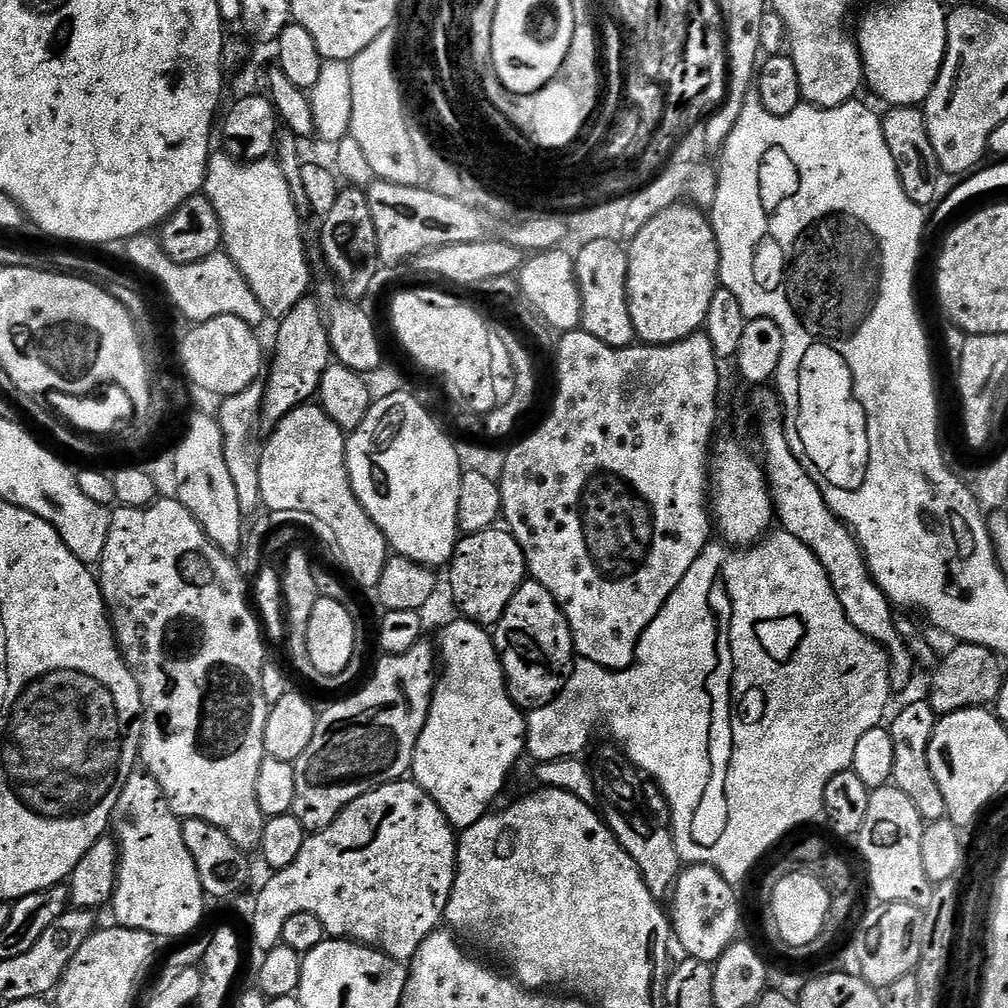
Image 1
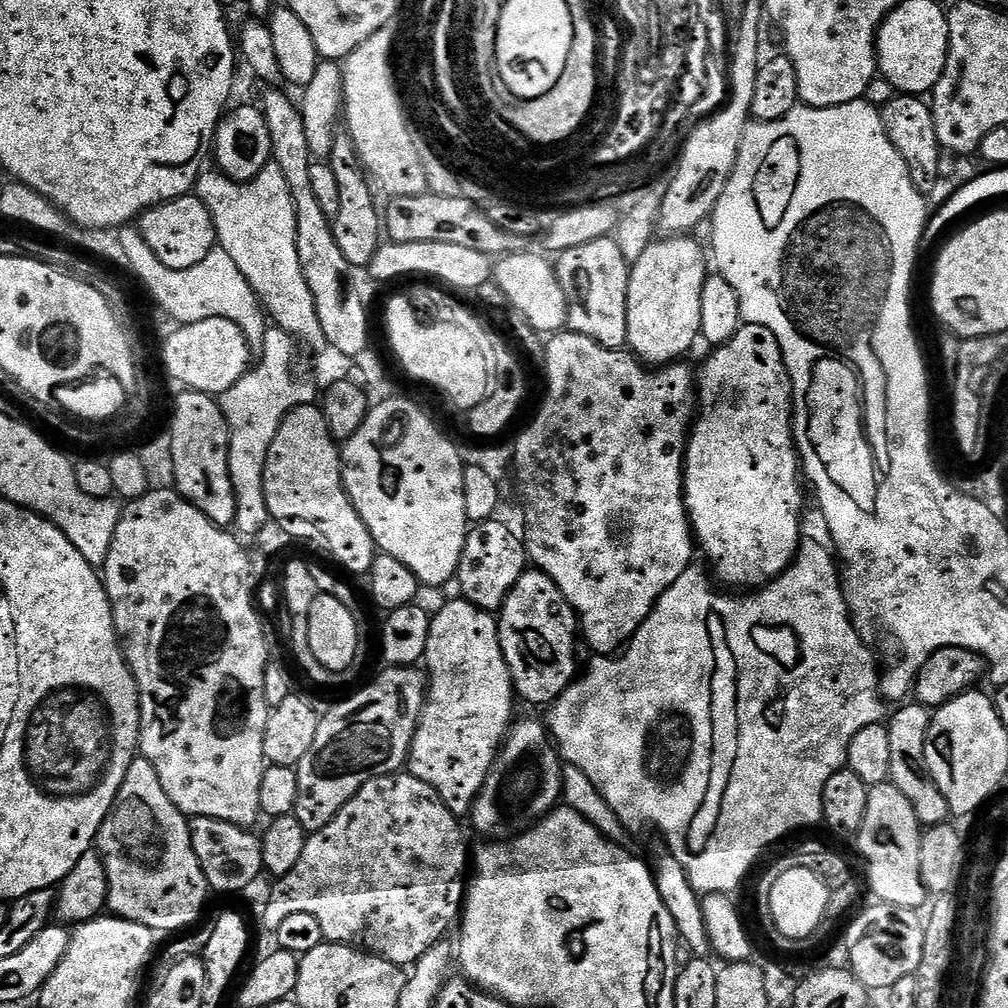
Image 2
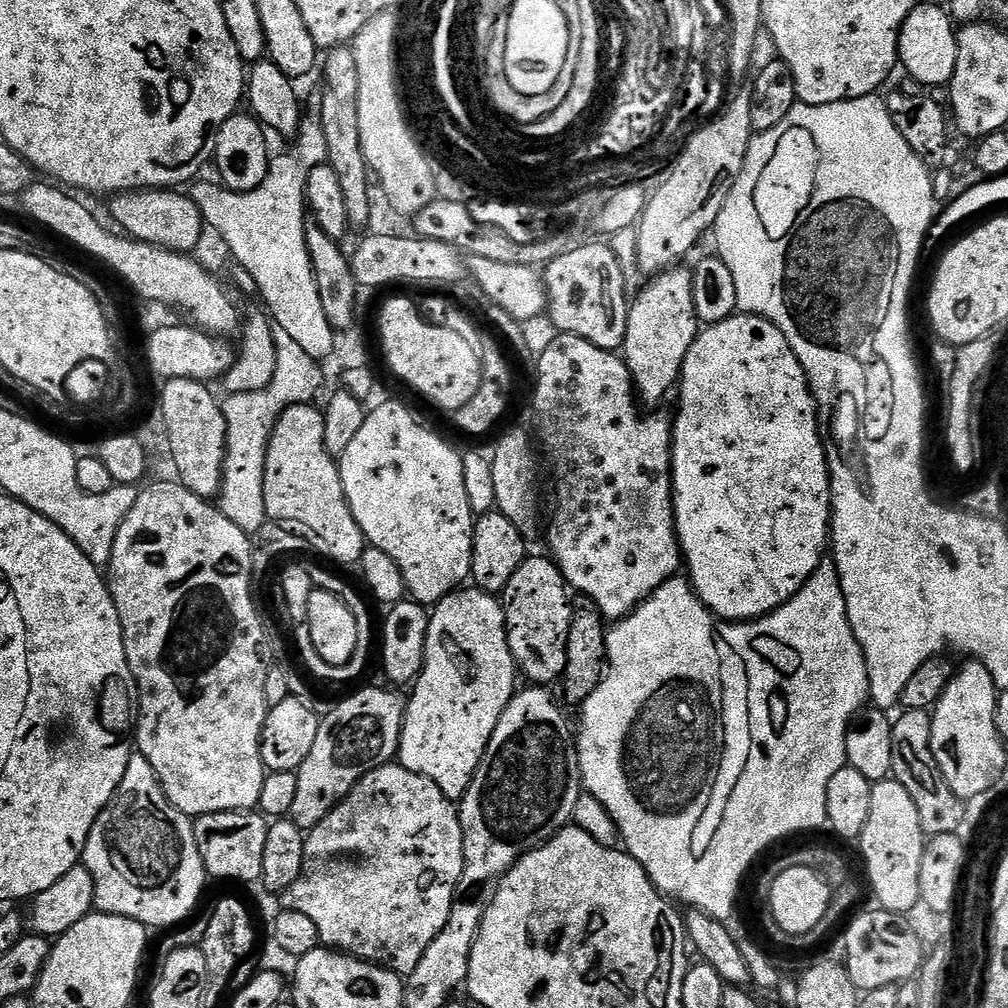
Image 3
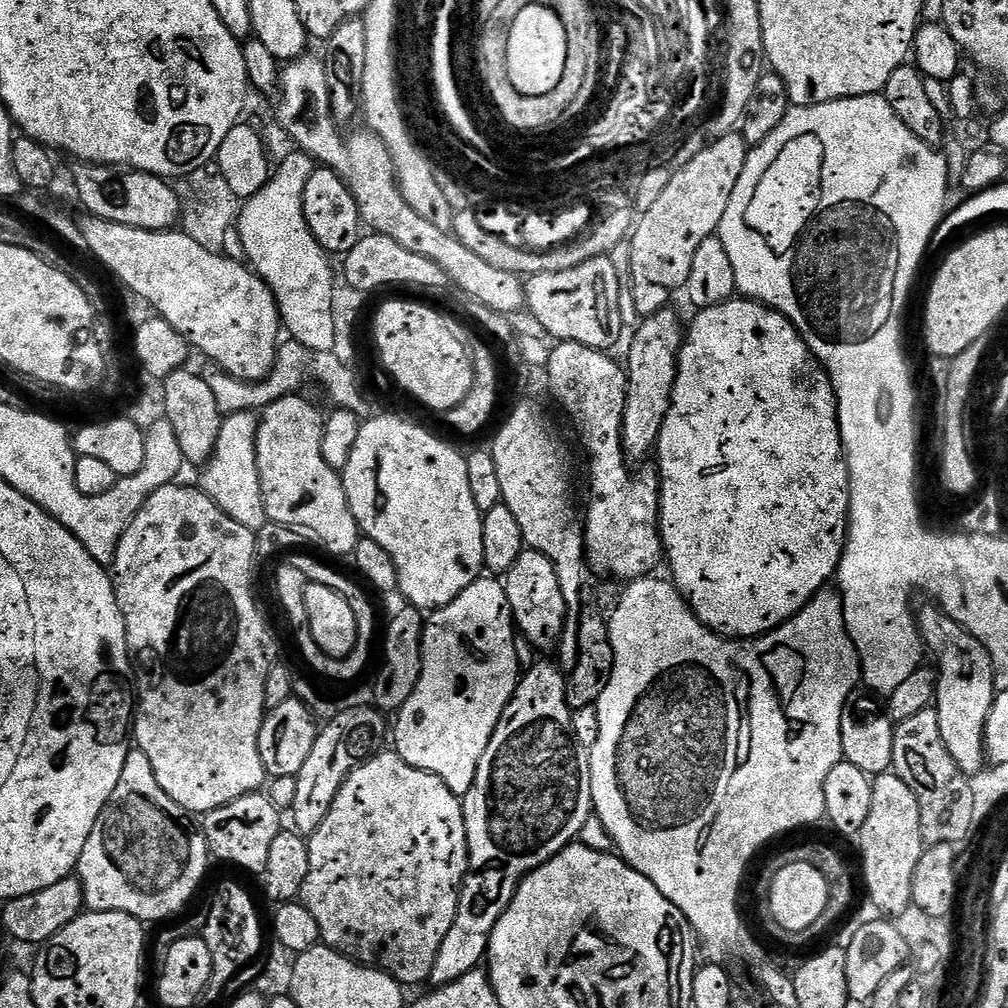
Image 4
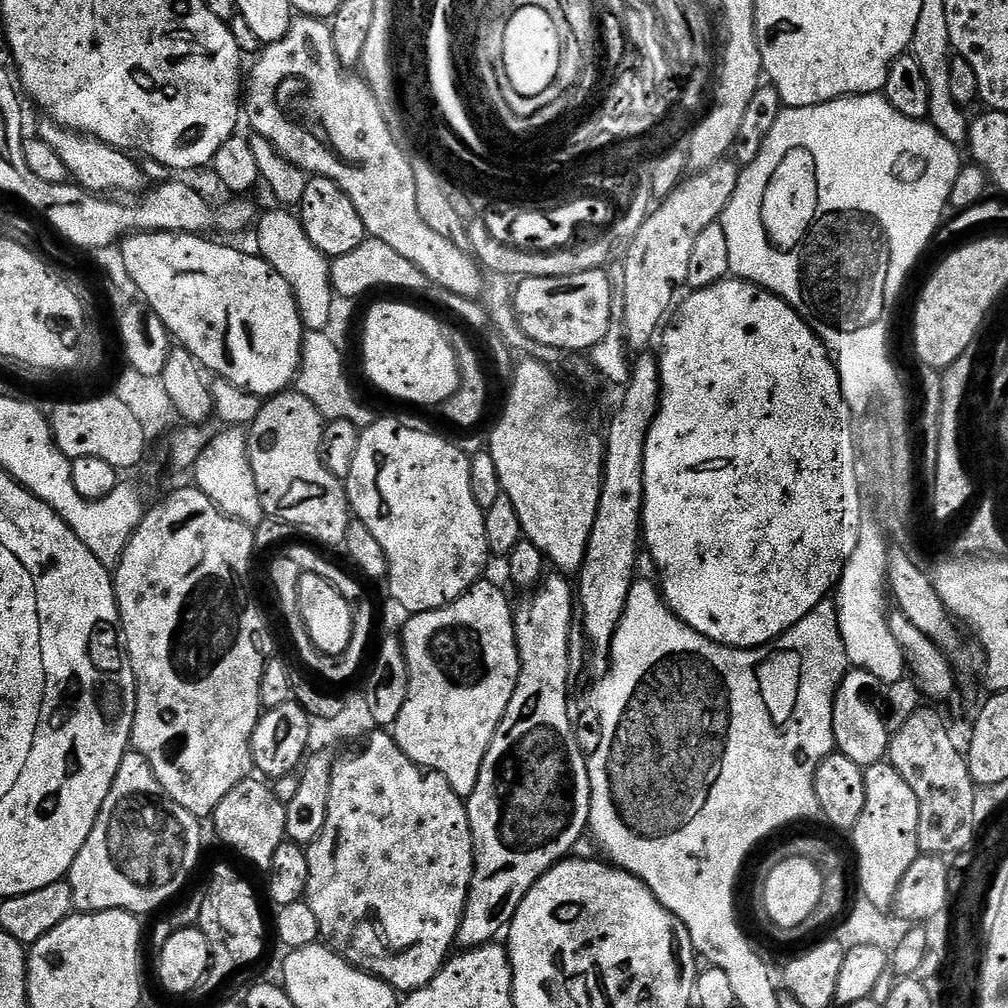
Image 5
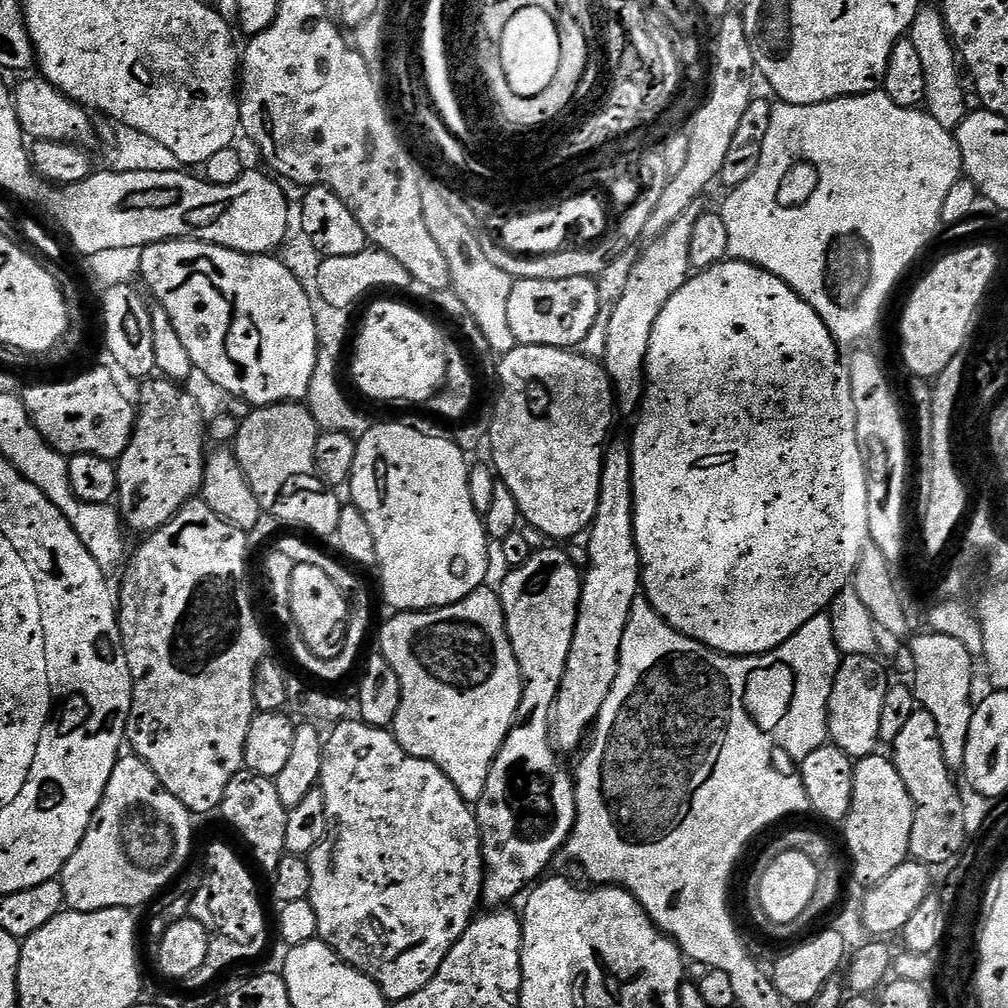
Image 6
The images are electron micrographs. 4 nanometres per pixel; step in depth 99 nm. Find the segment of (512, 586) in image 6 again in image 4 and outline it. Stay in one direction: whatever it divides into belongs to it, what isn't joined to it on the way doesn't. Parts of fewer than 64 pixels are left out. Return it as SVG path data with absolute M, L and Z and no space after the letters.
M555 663L552 664L536 664L521 675L516 692L490 738L490 746L486 746L486 754L482 754L482 762L478 762L474 786L470 786L462 798L468 873L458 894L454 923L450 925L446 938L442 938L442 946L438 946L438 956L434 958L430 977L433 985L454 982L462 978L462 974L470 974L470 970L485 963L490 934L498 918L502 918L506 906L510 906L524 877L573 843L579 837L582 826L586 826L589 816L593 815L588 761L583 755L580 757L580 748L572 737L574 712L566 704L566 676Z

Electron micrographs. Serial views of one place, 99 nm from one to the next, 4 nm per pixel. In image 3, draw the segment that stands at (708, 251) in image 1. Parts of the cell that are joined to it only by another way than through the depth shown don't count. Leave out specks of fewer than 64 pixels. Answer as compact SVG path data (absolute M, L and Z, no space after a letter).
M677 266L651 277L629 303L622 359L630 370L632 387L641 405L662 403L668 391L679 385L680 371L697 331L692 274L687 267Z

